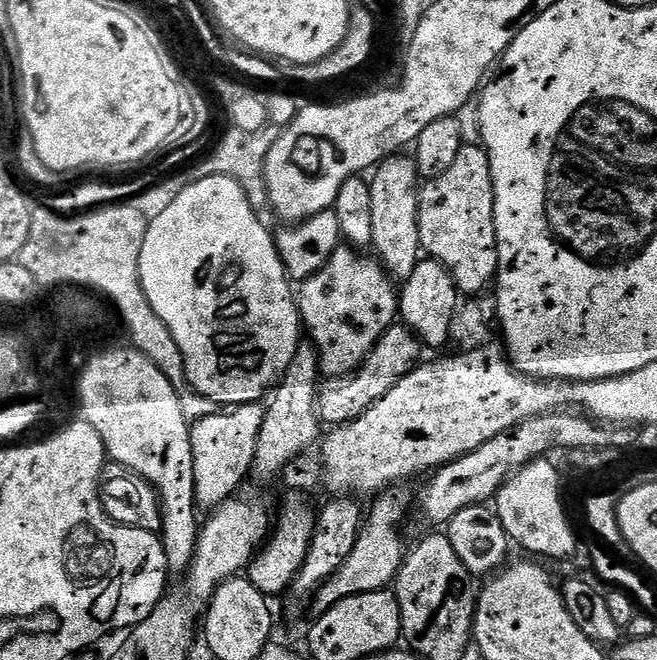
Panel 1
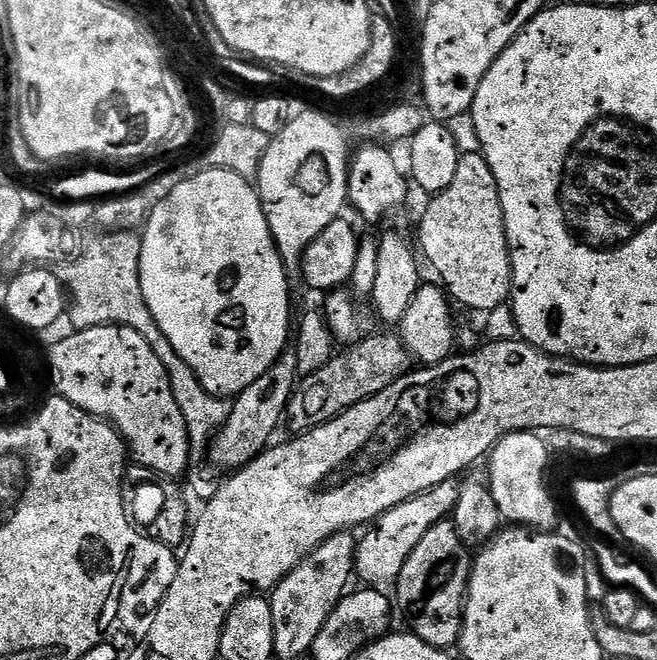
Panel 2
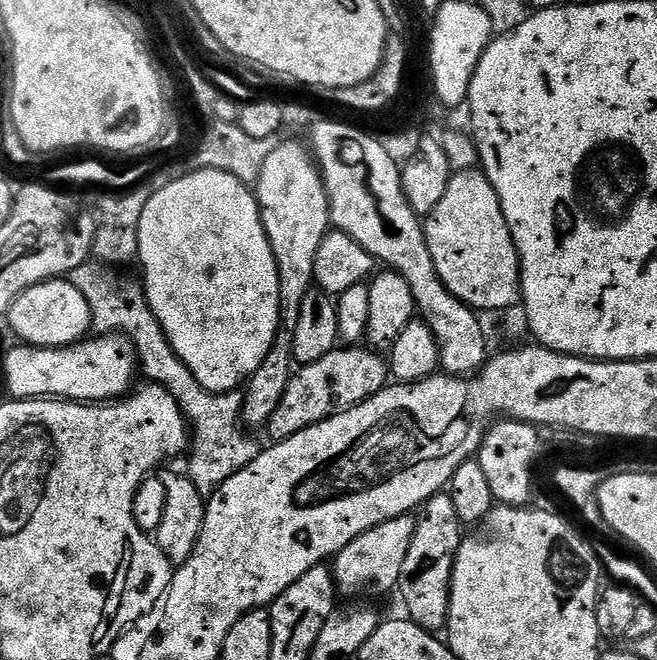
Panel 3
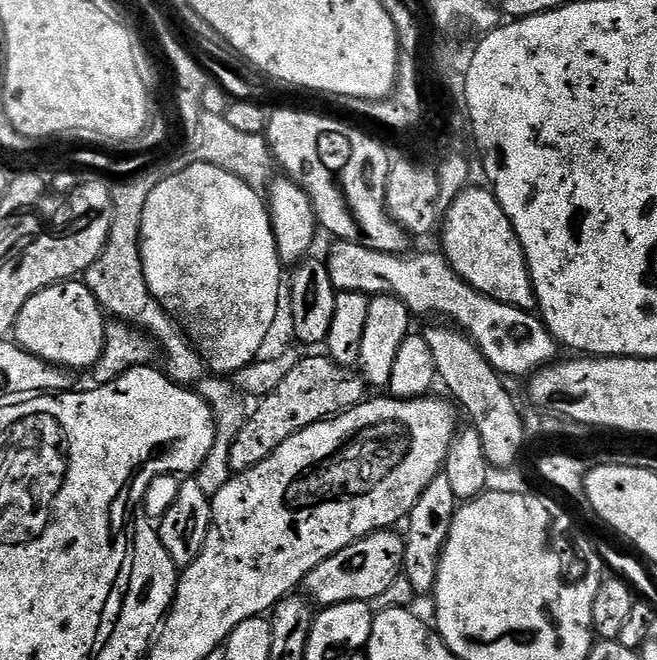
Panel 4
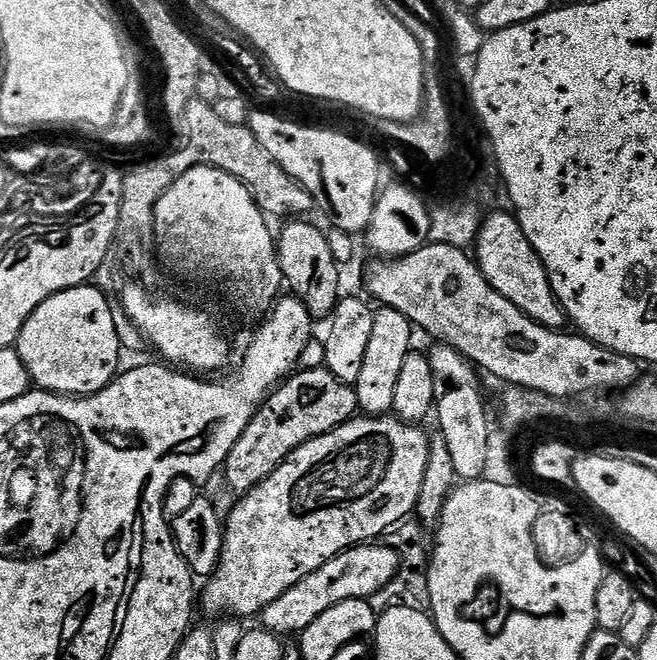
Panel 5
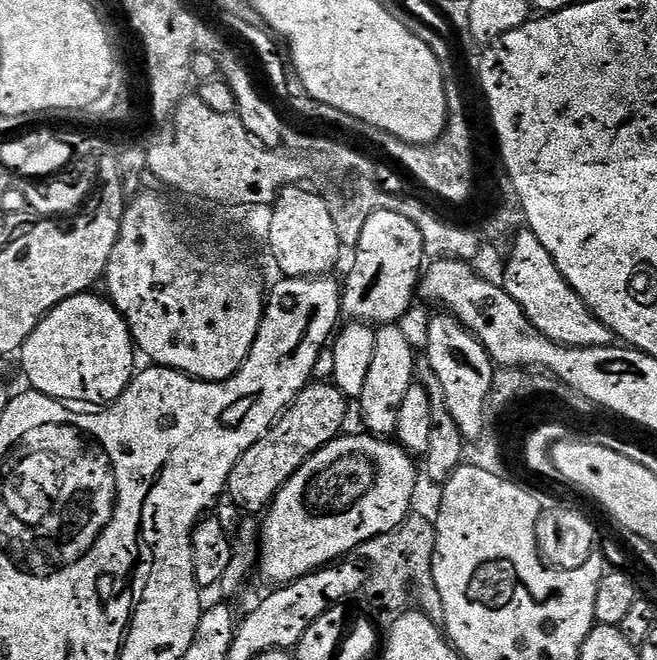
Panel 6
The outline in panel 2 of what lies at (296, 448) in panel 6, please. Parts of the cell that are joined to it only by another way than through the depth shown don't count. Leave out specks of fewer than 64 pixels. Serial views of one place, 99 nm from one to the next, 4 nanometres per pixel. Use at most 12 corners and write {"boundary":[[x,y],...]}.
{"boundary":[[384,330],[299,377],[286,424],[303,434],[409,371]]}

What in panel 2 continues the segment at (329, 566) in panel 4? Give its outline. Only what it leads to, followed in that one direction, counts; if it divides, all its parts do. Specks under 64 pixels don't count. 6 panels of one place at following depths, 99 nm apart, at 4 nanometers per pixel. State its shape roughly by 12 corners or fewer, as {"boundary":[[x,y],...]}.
{"boundary":[[455,479],[386,510],[359,537],[354,572],[395,585],[422,534],[451,517]]}

